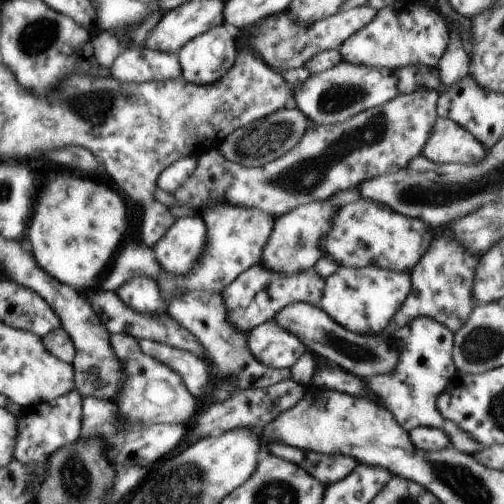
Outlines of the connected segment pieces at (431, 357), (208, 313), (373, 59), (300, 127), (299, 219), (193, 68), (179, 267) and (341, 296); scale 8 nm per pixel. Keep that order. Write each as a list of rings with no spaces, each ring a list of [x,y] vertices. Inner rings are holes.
[[[418,316],[411,320],[404,328],[394,332],[394,342],[398,342],[400,360],[396,362],[396,370],[388,376],[376,376],[362,382],[376,398],[392,412],[394,420],[404,428],[412,430],[418,426],[432,426],[445,428],[450,436],[451,446],[460,452],[472,453],[483,445],[474,440],[462,426],[452,420],[444,419],[436,404],[438,396],[448,388],[448,384],[458,374],[455,367],[453,352],[453,331],[448,330],[442,323],[433,318]]]
[[[186,292],[180,296],[174,296],[167,304],[167,314],[170,314],[178,324],[182,324],[186,330],[190,330],[198,342],[204,344],[208,350],[208,357],[214,364],[214,371],[217,376],[228,376],[234,386],[239,390],[266,387],[277,382],[290,378],[290,368],[272,368],[262,362],[258,362],[248,348],[248,332],[240,332],[234,328],[234,324],[228,322],[226,308],[224,308],[224,298],[221,293],[206,292]]]
[[[399,1],[378,9],[370,24],[355,32],[337,49],[340,50],[342,61],[350,64],[388,69],[404,68],[409,65],[435,68],[448,48],[448,40],[448,26],[439,10],[430,10],[420,2],[404,6],[404,3]]]
[[[295,105],[287,106],[250,123],[248,126],[238,128],[226,137],[226,140],[218,146],[218,152],[226,160],[241,164],[245,167],[258,167],[276,160],[281,154],[292,150],[308,130],[309,118]]]
[[[316,200],[310,204],[299,205],[288,214],[275,218],[274,230],[266,242],[266,248],[262,252],[261,264],[266,270],[280,272],[280,274],[296,274],[296,272],[306,272],[308,268],[313,268],[314,264],[322,258],[322,242],[326,234],[332,230],[334,216],[340,208],[330,204],[327,200]]]
[[[224,25],[187,42],[178,52],[178,60],[186,82],[208,86],[228,74],[236,62],[235,36]]]
[[[203,217],[178,218],[154,246],[158,264],[174,276],[186,276],[196,266],[206,248],[206,223]]]
[[[370,265],[363,268],[339,266],[326,279],[320,308],[340,326],[358,334],[383,334],[411,290],[409,273],[397,273]]]

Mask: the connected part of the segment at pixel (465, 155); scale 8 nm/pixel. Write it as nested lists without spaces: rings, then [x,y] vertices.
[[[438,117],[422,148],[422,156],[437,165],[478,164],[486,156],[486,149],[454,120]]]

